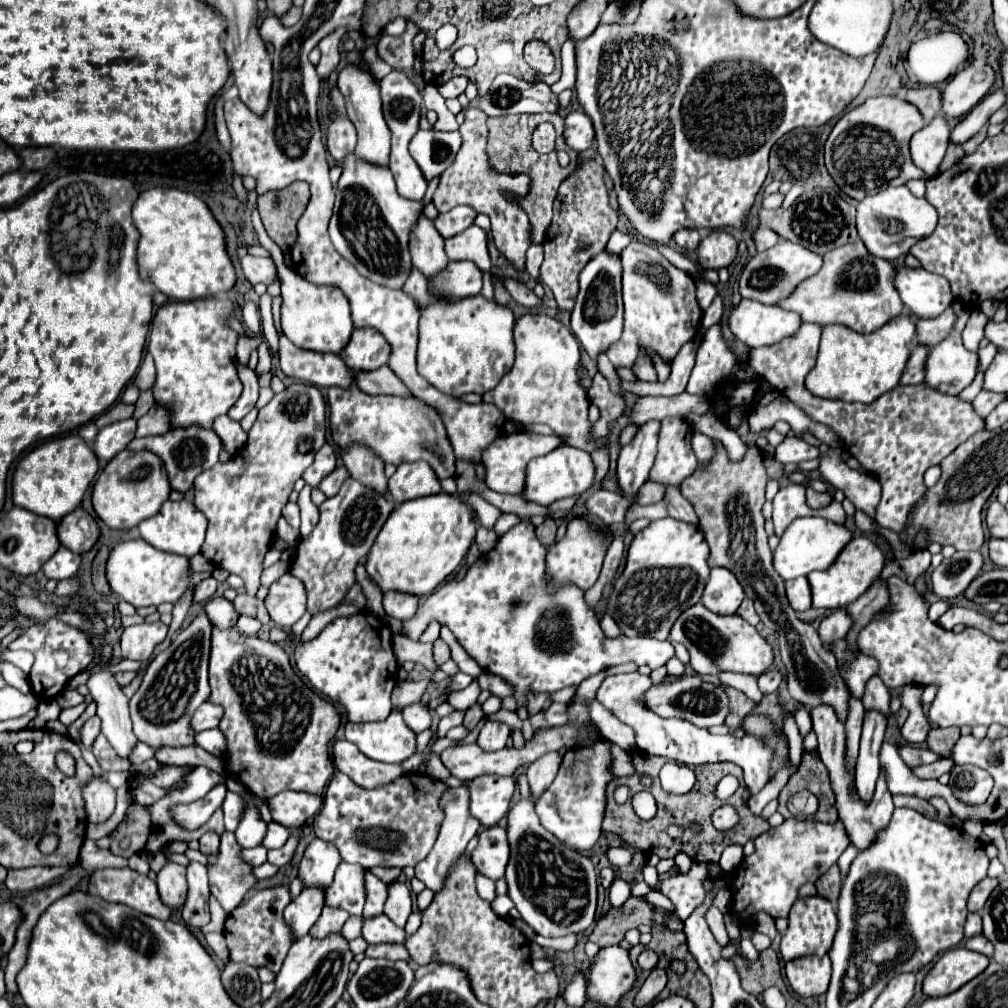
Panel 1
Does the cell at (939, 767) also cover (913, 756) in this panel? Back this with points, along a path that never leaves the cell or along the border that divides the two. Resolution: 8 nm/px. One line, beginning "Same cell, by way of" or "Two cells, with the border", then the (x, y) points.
Two cells, with the border (912, 768), (934, 763), (935, 761), (940, 761), (942, 758)

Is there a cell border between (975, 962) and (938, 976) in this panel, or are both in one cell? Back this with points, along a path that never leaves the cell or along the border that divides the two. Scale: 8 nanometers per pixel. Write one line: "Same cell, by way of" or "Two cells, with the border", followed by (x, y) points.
Same cell, by way of (939, 967)

